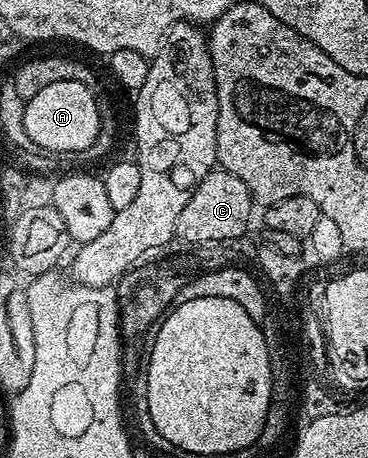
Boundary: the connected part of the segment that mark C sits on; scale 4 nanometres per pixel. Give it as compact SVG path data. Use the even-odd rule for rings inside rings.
M222 168L210 170L191 191L185 208L181 208L181 216L175 225L176 235L180 239L183 237L187 244L230 243L230 238L237 237L246 228L251 206L251 194L237 176Z

